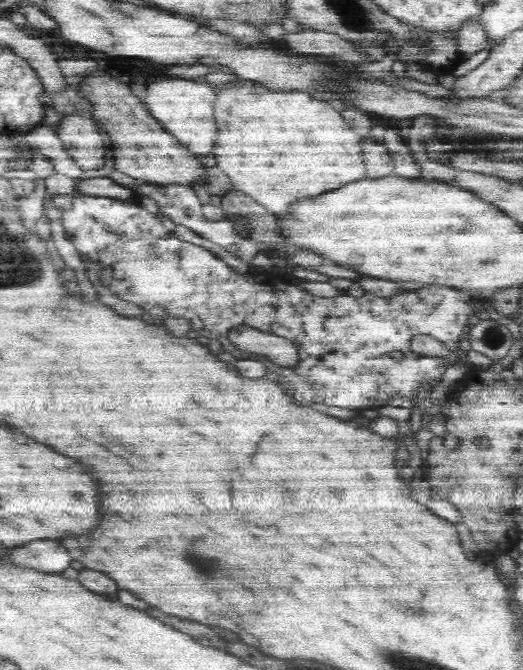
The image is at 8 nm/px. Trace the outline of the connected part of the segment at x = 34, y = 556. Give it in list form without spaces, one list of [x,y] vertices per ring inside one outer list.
[[[32,540],[20,548],[16,548],[10,556],[16,556],[20,564],[28,564],[32,568],[40,568],[44,572],[62,572],[70,566],[70,554],[56,540]]]

